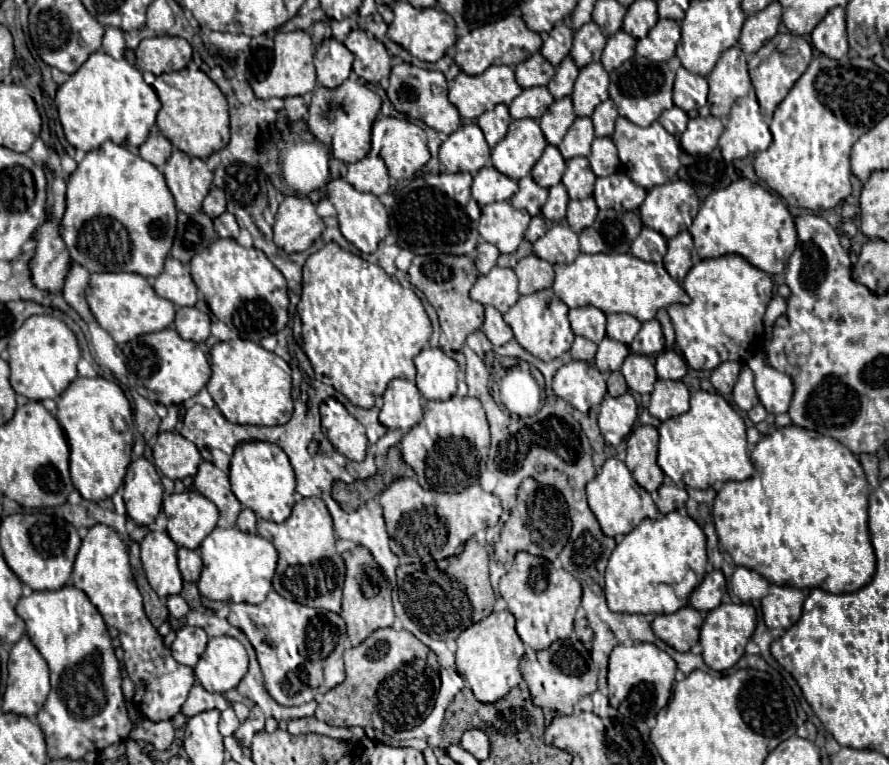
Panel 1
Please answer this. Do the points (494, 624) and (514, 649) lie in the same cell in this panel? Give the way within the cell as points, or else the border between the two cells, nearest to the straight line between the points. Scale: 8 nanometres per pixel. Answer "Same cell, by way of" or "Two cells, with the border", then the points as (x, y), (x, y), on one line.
Same cell, by way of (505, 638)

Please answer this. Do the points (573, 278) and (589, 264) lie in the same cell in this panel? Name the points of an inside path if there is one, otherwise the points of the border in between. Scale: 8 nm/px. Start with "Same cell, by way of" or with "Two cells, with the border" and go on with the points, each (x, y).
Same cell, by way of (579, 269)

